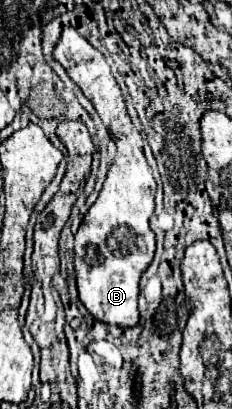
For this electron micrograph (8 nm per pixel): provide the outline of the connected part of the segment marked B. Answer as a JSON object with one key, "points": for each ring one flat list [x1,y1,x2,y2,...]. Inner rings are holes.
{"points":[[64,27,54,49,54,59,68,71,70,79,92,101,102,123,116,141,118,153,108,171,96,203,84,215,74,239,74,267,82,305,88,313,108,325,134,327,138,323,138,283,154,257,154,233,148,225,154,213,156,181,142,153,142,135,126,113,122,91,106,63,104,55,92,47,76,29]]}

